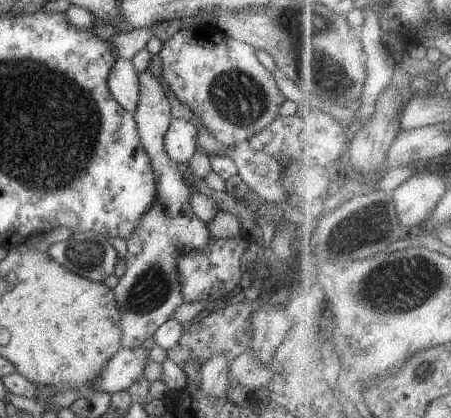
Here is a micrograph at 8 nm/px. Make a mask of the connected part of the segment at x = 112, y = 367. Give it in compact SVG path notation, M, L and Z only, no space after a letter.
M141 346L122 347L102 368L95 380L93 390L109 394L127 390L139 378L144 377L143 370L148 360L151 358L145 348Z

